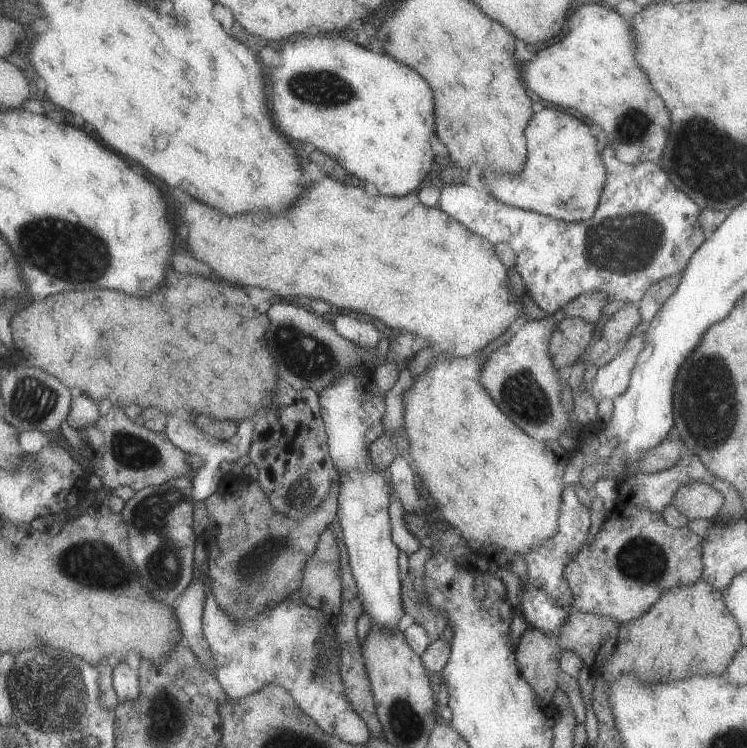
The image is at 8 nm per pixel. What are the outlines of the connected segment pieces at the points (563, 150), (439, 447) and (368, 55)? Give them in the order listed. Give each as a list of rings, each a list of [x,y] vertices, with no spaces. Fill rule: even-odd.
[[[543,107],[537,113],[532,114],[525,128],[525,136],[527,136],[527,156],[521,172],[501,174],[501,172],[493,172],[487,168],[481,173],[482,190],[487,190],[495,200],[499,200],[505,206],[538,212],[557,220],[576,223],[591,218],[605,186],[605,166],[601,162],[601,156],[597,154],[597,148],[595,148],[597,141],[590,134],[589,127],[567,112]]]
[[[435,351],[435,358],[431,366],[427,370],[423,370],[421,374],[415,374],[413,378],[413,386],[409,390],[403,392],[403,426],[407,440],[409,440],[409,448],[407,457],[410,459],[415,475],[418,481],[423,484],[423,488],[427,490],[427,497],[435,504],[435,509],[439,510],[439,514],[443,516],[444,522],[448,523],[452,528],[459,532],[459,535],[465,540],[474,540],[480,544],[478,552],[480,554],[487,550],[489,556],[489,570],[503,581],[506,588],[507,598],[509,604],[514,607],[514,611],[518,611],[521,606],[521,586],[522,581],[511,572],[511,558],[517,556],[525,556],[533,544],[541,544],[541,540],[549,540],[554,532],[557,532],[559,520],[559,508],[561,508],[561,492],[563,492],[564,484],[561,480],[563,471],[567,465],[567,460],[570,458],[571,453],[563,450],[555,441],[541,442],[529,438],[525,432],[521,432],[501,410],[497,408],[497,404],[493,402],[493,398],[485,392],[485,388],[481,388],[477,376],[481,372],[483,364],[483,356],[479,351],[473,352],[466,357],[447,356],[446,352]]]
[[[311,36],[288,39],[279,48],[279,66],[269,70],[271,118],[287,140],[310,142],[335,159],[349,174],[376,186],[379,195],[400,197],[426,182],[436,158],[427,138],[435,133],[435,112],[429,84],[417,72],[383,52],[369,52],[345,38]]]

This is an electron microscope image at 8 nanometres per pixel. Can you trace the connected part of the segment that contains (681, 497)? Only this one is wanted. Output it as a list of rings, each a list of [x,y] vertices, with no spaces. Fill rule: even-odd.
[[[701,482],[687,483],[673,494],[670,502],[677,510],[692,521],[703,518],[710,521],[724,508],[725,500],[722,494]]]

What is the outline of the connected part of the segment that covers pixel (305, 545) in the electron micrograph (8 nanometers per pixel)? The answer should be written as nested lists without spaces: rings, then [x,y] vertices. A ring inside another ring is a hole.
[[[334,470],[325,500],[321,500],[321,504],[305,518],[293,520],[271,508],[265,492],[261,490],[257,481],[245,474],[239,477],[229,473],[221,475],[215,492],[204,500],[208,527],[202,537],[207,547],[209,589],[217,606],[231,618],[235,626],[257,618],[263,610],[272,609],[298,592],[305,561],[313,556],[321,532],[335,520],[337,492],[339,473]]]

